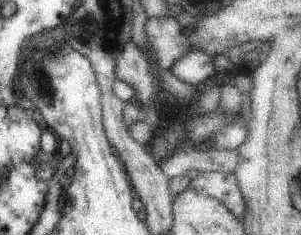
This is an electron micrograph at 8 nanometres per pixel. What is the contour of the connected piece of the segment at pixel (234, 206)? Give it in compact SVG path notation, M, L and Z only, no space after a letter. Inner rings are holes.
M201 172L190 183L187 190L215 197L238 217L245 213L244 193L241 192L236 174L226 172Z

